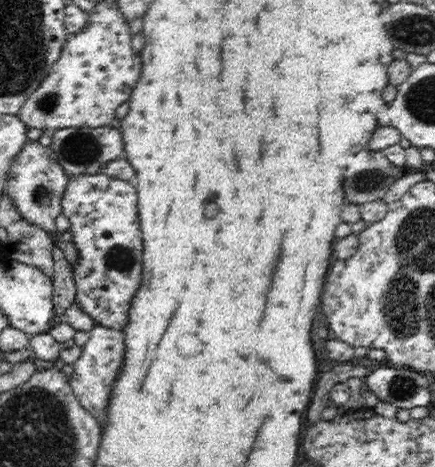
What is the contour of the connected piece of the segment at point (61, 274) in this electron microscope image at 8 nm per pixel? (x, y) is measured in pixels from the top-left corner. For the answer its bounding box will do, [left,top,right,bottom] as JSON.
[36,246,76,334]

